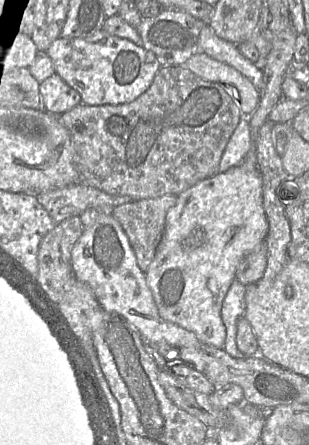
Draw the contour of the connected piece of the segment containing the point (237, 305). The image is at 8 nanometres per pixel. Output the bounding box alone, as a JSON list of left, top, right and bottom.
[221,279,246,358]

